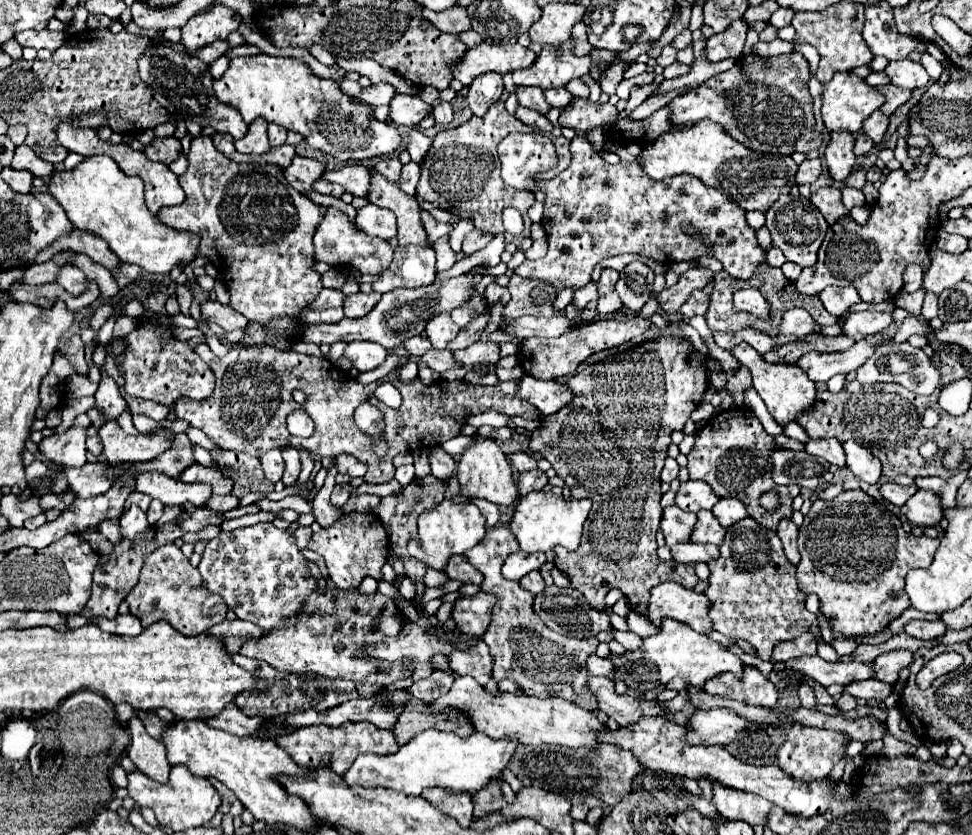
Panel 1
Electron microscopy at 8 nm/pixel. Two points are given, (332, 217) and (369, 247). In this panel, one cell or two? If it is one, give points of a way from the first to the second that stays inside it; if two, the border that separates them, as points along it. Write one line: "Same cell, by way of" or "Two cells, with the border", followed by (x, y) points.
Same cell, by way of (348, 236)

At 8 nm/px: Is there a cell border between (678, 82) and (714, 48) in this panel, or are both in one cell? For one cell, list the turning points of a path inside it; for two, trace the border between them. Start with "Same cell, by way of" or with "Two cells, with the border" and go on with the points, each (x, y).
Two cells, with the border (706, 38), (706, 41), (704, 41), (704, 55), (709, 62), (717, 63), (729, 58), (732, 58), (733, 60), (737, 61)

